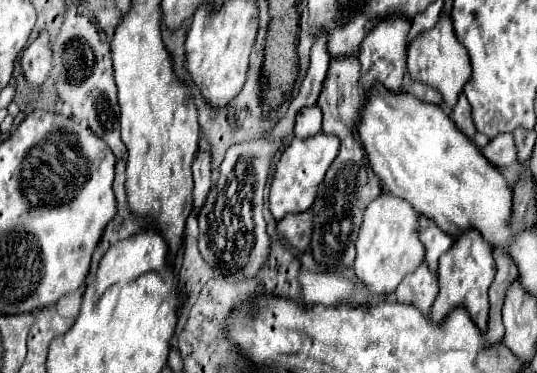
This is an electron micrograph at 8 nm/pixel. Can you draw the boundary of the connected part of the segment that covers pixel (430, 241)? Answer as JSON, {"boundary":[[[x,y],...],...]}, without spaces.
{"boundary":[[[420,217],[420,239],[426,247],[426,259],[424,261],[432,271],[436,271],[440,255],[452,247],[454,237],[448,235],[446,231],[442,231],[430,217]]]}

